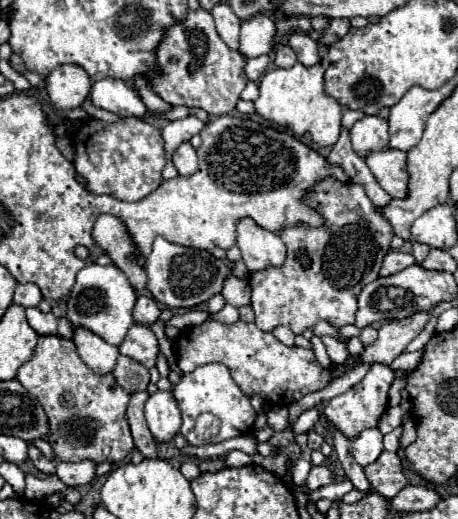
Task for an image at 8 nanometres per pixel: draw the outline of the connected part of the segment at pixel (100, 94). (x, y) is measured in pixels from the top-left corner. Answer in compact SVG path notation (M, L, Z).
M102 78L92 84L90 102L96 108L114 112L118 116L144 116L146 106L140 96L118 78Z

